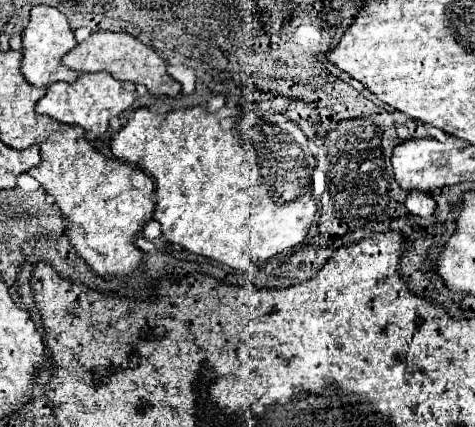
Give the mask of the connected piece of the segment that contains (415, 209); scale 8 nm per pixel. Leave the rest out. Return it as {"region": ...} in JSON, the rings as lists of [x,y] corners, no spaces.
{"region":[[[410,192],[406,198],[406,208],[410,214],[420,218],[432,218],[436,212],[436,202],[426,192]]]}

